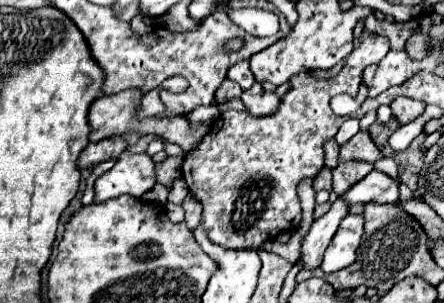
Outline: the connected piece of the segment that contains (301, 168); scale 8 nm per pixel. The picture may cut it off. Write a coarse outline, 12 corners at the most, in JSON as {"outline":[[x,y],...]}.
{"outline":[[366,37],[332,79],[298,73],[276,113],[224,111],[186,153],[202,227],[256,249],[300,225],[296,185],[388,53]]}

